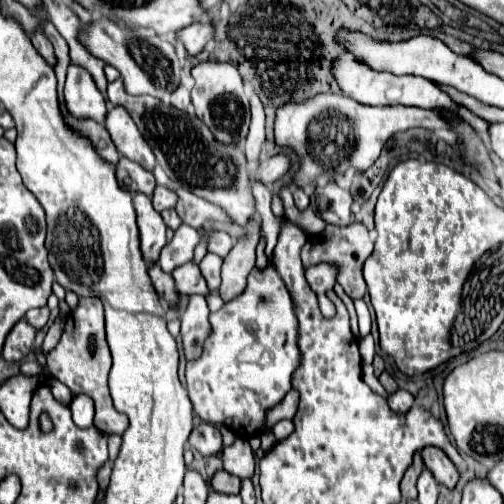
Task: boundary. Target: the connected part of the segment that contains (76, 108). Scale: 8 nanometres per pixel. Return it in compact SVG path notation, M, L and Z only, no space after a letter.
M78 64L68 66L64 98L70 114L78 118L92 118L96 122L104 122L106 98L96 88L96 82L92 80L92 74L86 68Z

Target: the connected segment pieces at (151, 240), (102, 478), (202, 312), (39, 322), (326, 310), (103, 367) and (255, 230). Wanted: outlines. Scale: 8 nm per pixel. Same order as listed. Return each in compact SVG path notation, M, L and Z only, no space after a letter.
M142 192L134 194L134 208L138 216L138 228L140 228L140 248L144 254L144 260L152 262L158 260L162 246L166 244L166 224L152 208L150 196L144 196Z
M106 462L100 470L98 470L98 474L96 474L96 480L98 480L98 484L100 484L100 490L106 494L106 490L108 490L108 482L110 482L110 472L112 472L112 464L110 462Z
M190 296L190 304L180 318L182 320L180 334L182 334L182 348L184 348L186 362L200 358L204 350L204 342L212 332L208 316L210 316L210 310L204 296Z
M44 306L44 308L36 308L36 310L30 310L30 312L26 314L26 320L28 320L34 328L38 328L38 330L48 322L48 318L50 318L50 308L48 308L48 306Z
M328 262L310 266L306 270L306 280L308 280L310 288L316 292L321 313L325 318L331 318L336 313L334 305L326 305L328 303L326 292L334 288L336 276L338 276L338 266L336 264L328 264Z
M80 298L80 304L76 310L72 310L64 336L60 338L58 346L46 356L48 358L48 370L54 378L64 382L72 394L86 394L94 400L96 406L96 416L94 416L94 426L100 428L104 434L112 436L118 434L122 436L128 428L128 418L120 412L114 410L112 398L108 394L108 372L112 366L110 350L106 344L106 334L104 334L104 308L102 302L96 298Z
M256 220L246 226L248 236L244 240L238 240L230 254L224 258L222 264L222 286L220 296L224 302L232 300L234 296L240 296L246 288L246 278L256 262L256 244L260 238L260 226Z

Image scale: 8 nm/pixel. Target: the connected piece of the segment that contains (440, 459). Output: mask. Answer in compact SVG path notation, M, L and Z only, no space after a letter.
M426 446L422 450L422 460L426 464L426 468L432 472L432 476L444 484L446 488L454 488L458 478L460 478L460 472L458 468L452 464L452 460L446 456L444 450L436 448L436 446Z

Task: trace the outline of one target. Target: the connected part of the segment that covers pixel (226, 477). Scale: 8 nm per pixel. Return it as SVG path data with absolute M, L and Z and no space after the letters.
M216 472L212 478L212 488L220 494L240 494L240 478L228 472Z

